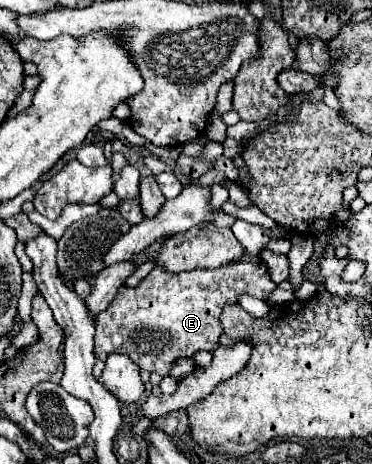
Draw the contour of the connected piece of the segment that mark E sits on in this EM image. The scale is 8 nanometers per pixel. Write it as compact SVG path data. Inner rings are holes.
M232 262L220 268L198 268L170 274L156 266L136 288L120 286L108 310L94 318L96 322L96 358L106 358L110 352L128 354L140 362L142 370L166 376L176 358L192 356L198 350L214 350L218 346L220 312L226 304L234 304L244 286L254 286L254 296L268 300L276 288L270 282L264 262Z

